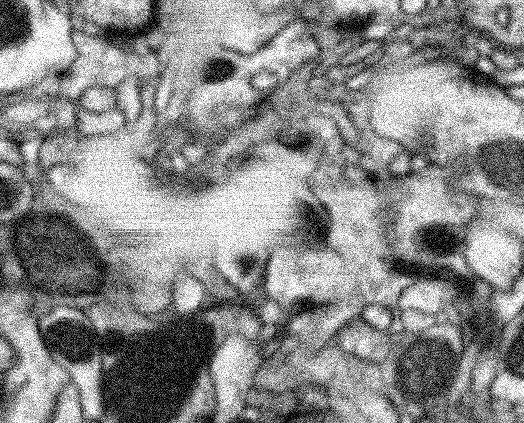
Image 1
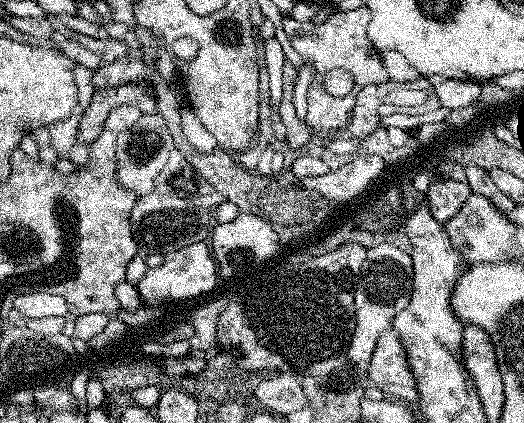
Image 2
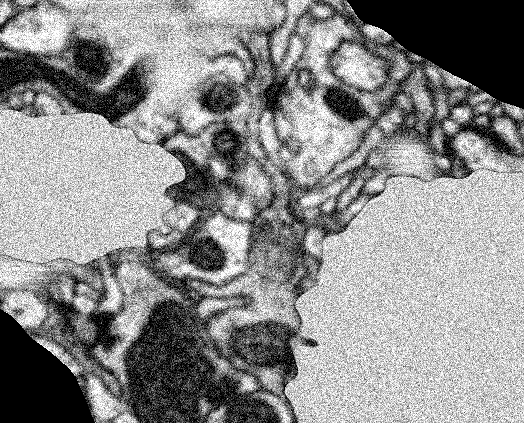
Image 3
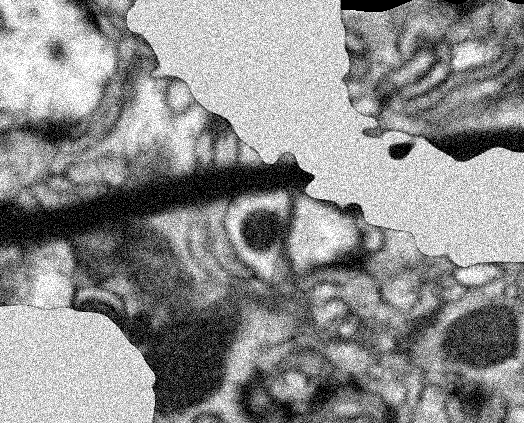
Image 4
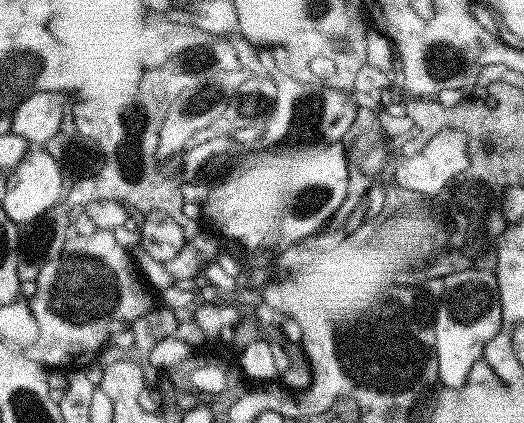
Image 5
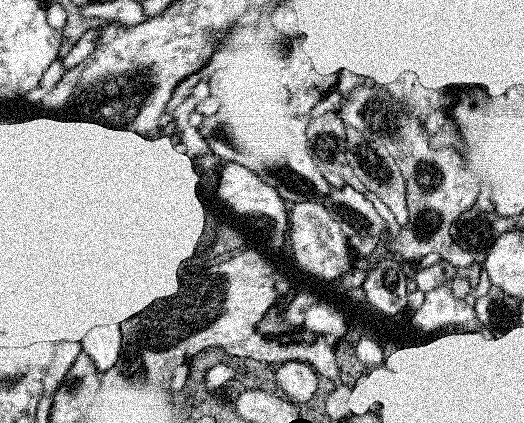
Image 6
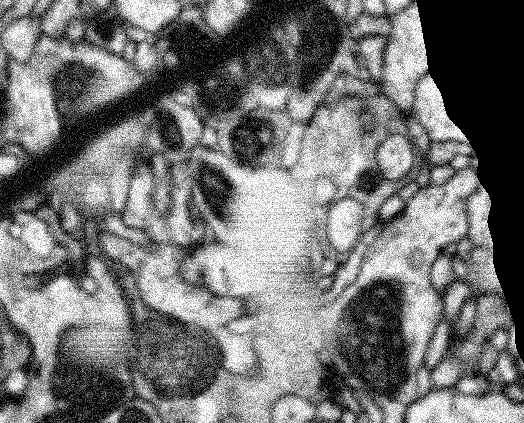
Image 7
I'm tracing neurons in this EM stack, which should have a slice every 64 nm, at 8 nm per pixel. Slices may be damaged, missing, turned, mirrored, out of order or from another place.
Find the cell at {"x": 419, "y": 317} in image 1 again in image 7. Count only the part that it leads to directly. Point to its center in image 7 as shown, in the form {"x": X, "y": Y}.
{"x": 145, "y": 56}

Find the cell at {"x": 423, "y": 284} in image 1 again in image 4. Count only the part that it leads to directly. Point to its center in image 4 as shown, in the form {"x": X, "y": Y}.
{"x": 474, "y": 275}

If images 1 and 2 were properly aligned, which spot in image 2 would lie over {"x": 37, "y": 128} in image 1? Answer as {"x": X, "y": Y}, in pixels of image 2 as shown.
{"x": 391, "y": 114}

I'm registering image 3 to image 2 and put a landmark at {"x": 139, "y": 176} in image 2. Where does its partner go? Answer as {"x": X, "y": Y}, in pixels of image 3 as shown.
{"x": 207, "y": 113}

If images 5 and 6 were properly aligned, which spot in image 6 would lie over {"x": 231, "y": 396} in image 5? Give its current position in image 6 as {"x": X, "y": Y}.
{"x": 346, "y": 360}

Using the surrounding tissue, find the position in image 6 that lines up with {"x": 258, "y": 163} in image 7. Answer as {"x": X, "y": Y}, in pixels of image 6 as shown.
{"x": 311, "y": 144}

